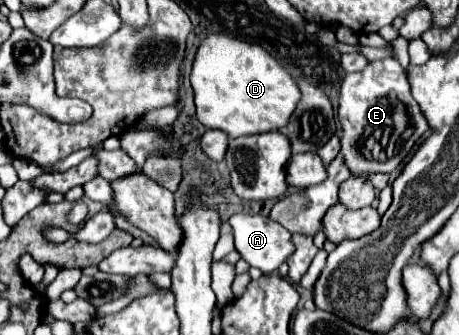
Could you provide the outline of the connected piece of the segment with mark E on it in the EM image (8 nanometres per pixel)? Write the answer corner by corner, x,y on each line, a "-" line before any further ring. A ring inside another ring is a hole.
394,57
380,59
368,63
358,73
348,73
342,81
340,89
340,107
338,107
338,119
342,123
342,155
346,159
346,165
354,175
364,173
392,173
398,169
408,157
408,153
414,149
414,145
422,139
422,135
428,131
428,121
424,113
420,111
420,105
414,101
410,93
410,83
406,79
406,71
400,67
400,63

